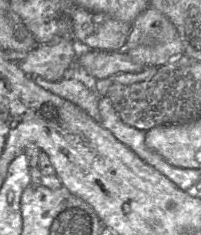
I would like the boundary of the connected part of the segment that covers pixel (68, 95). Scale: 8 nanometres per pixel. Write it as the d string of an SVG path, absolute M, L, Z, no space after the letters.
M71 66L58 81L47 81L38 76L32 76L31 80L44 90L72 102L100 123L99 101L102 96L97 89L97 79L83 68Z

